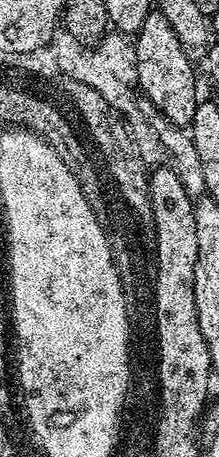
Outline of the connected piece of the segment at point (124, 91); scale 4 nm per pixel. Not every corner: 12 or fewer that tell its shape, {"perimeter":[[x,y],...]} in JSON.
{"perimeter":[[106,31],[55,53],[124,119],[147,166],[165,148],[137,105],[137,46]]}

